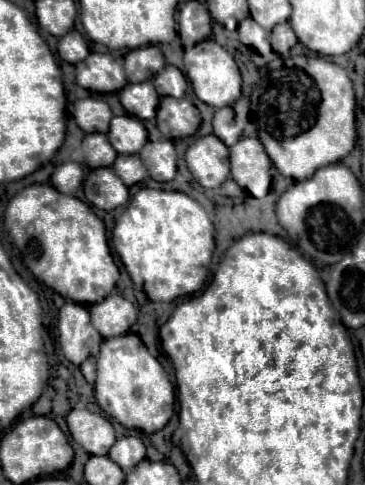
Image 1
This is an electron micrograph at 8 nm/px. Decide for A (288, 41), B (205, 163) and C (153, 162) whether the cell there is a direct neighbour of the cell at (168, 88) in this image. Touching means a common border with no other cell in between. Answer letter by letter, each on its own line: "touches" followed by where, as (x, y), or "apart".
A: apart
B: apart
C: apart

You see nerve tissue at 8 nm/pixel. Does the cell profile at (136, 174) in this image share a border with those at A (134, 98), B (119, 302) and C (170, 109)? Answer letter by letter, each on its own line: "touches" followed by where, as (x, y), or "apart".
A: apart
B: apart
C: apart

